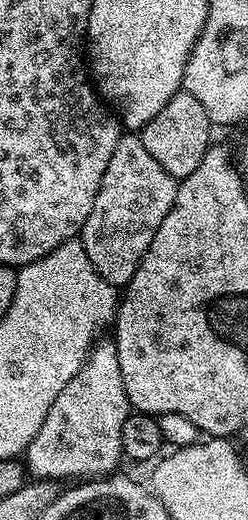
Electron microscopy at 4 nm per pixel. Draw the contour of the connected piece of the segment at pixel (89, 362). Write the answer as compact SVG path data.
M96 340L81 371L65 383L57 399L53 399L53 407L49 407L45 423L41 423L41 431L33 435L33 443L29 443L25 454L28 474L41 481L60 483L71 483L76 479L102 479L114 474L119 461L124 460L121 431L125 431L125 419L131 412L114 340Z

